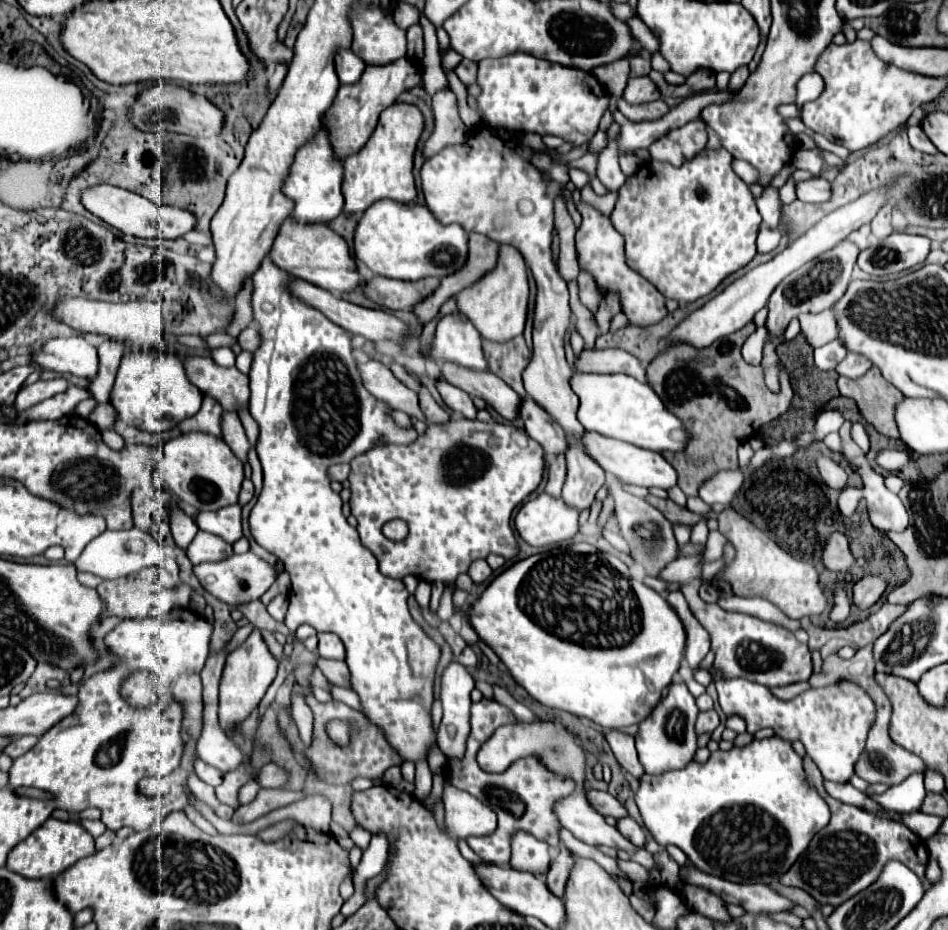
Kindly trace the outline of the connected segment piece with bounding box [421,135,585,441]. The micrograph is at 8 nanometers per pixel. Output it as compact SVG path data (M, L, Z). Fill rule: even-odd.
M483 135L477 137L475 145L471 137L463 149L461 145L455 145L433 155L423 165L421 179L427 207L439 223L457 223L465 231L487 235L497 243L509 243L523 253L537 281L533 355L523 371L523 387L527 395L539 403L557 423L561 423L563 429L575 437L573 441L577 441L585 429L577 421L575 411L579 399L569 387L569 377L573 371L567 365L563 349L563 337L571 323L569 291L551 259L553 197L561 193L561 185L555 181L545 183L539 169L517 157L515 149L495 149L495 145L487 145L487 141L483 141Z

